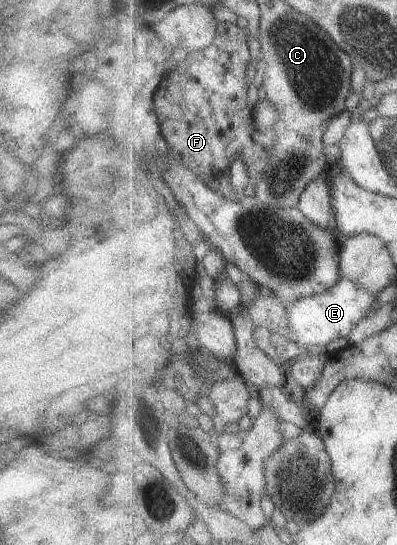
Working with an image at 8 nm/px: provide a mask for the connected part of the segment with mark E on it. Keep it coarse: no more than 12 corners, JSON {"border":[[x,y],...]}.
{"border":[[342,279],[287,305],[289,339],[307,350],[347,338],[379,294]]}

